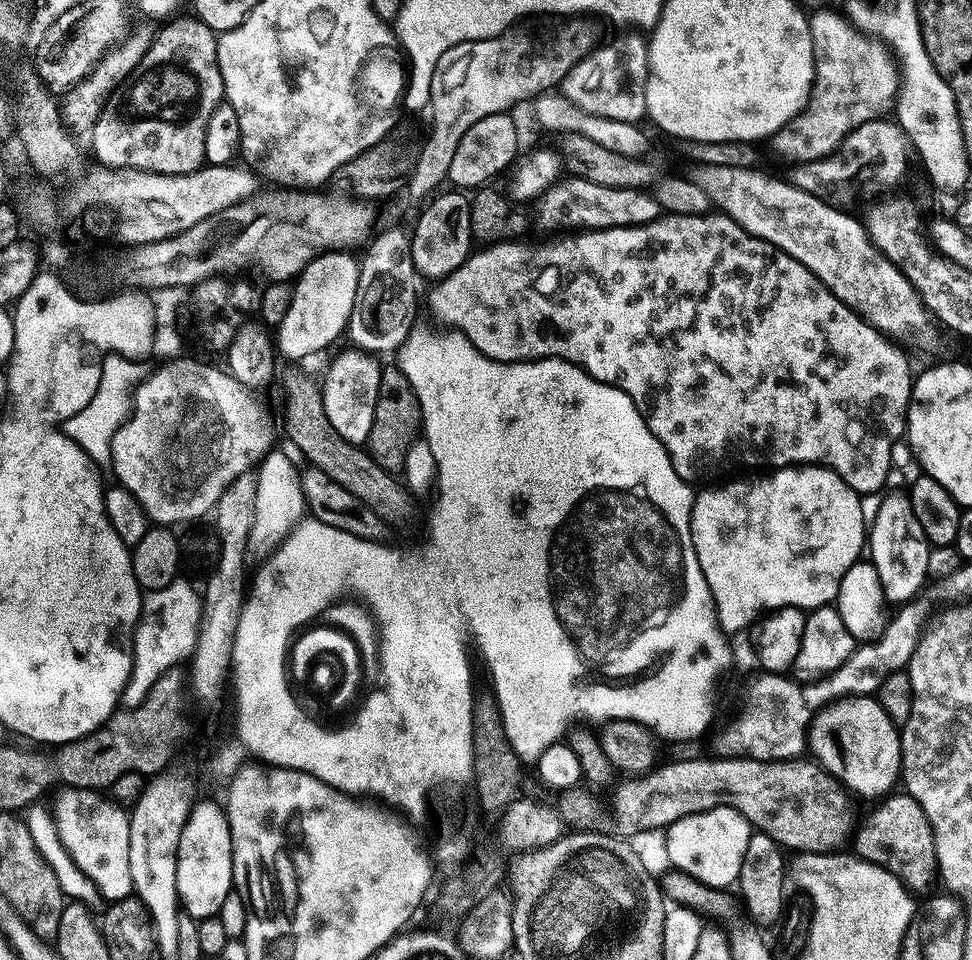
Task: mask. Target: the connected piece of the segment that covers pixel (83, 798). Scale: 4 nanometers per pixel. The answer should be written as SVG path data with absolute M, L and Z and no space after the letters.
M64 786L60 790L50 803L50 811L62 846L66 846L70 858L74 858L90 882L94 882L105 901L125 900L127 896L133 895L129 813L115 800L90 788Z

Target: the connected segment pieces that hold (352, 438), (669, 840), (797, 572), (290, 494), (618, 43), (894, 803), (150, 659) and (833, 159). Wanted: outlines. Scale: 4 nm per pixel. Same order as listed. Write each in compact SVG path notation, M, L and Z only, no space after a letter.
M355 346L349 349L349 352L338 353L324 372L324 380L320 384L322 406L326 410L326 418L330 418L330 426L334 426L334 430L338 430L346 442L364 446L368 443L370 426L374 422L382 364L376 361L379 359L371 352Z
M711 808L698 814L678 818L669 824L664 836L664 852L673 869L698 878L711 888L728 890L739 881L742 857L753 834L747 818L733 808Z
M789 466L786 468L778 468L769 471L767 474L761 476L764 476L761 478L761 480L732 480L729 482L729 484L717 483L715 486L701 487L699 491L695 493L692 502L692 513L690 514L690 534L692 535L694 554L698 558L698 566L702 566L702 574L706 578L706 586L710 586L712 601L716 604L716 617L718 618L718 622L720 623L721 628L724 629L725 633L728 634L733 634L732 632L740 632L744 627L747 629L749 626L755 625L756 621L759 620L761 616L778 608L803 608L805 610L811 610L814 608L823 608L825 606L831 605L833 601L835 601L838 590L840 589L842 578L846 574L846 570L850 570L850 566L854 566L856 563L858 563L858 561L861 559L862 553L866 548L866 523L862 514L862 506L860 505L860 501L862 499L861 493L855 492L854 489L852 489L850 485L848 485L841 478L841 476L837 474L837 472L832 472L829 470L829 468L822 468L819 466Z
M269 451L255 469L256 489L254 490L254 520L250 522L250 534L246 542L249 554L264 552L271 554L276 545L292 531L294 525L305 515L304 491L302 490L301 469L284 452Z
M624 34L605 46L593 48L558 85L565 100L586 115L614 118L622 122L640 122L646 116L646 82L648 81L648 42L640 34Z
M892 794L881 799L877 803L880 805L869 814L865 822L863 819L862 827L854 836L855 855L869 860L872 864L887 868L904 883L909 893L931 893L932 883L937 883L938 880L938 869L934 850L934 834L926 818L926 810L918 806L913 796L896 795Z
M177 578L162 589L149 591L140 602L140 617L131 633L130 651L132 669L120 695L120 704L125 708L138 706L150 694L154 682L172 668L183 665L191 657L200 629L200 606L202 600L183 578Z
M877 118L862 122L853 132L845 136L844 141L830 153L817 160L795 165L791 169L790 183L814 198L825 200L827 204L848 206L848 203L860 192L864 183L896 184L908 168L910 145L904 131L892 118Z

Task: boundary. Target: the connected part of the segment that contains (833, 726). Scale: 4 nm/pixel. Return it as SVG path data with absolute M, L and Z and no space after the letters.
M875 695L844 696L827 704L812 718L807 747L810 752L812 748L811 755L816 763L857 797L887 797L902 776L900 728L887 716Z

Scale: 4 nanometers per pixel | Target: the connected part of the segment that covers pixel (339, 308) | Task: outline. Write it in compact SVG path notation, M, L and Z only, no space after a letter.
M348 250L323 252L295 277L291 285L290 310L286 310L286 318L282 318L274 332L274 344L281 357L284 355L288 360L304 360L334 343L347 329L352 319L352 307L356 305L360 277L360 265L357 257L352 255Z

